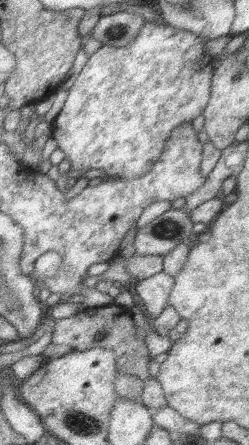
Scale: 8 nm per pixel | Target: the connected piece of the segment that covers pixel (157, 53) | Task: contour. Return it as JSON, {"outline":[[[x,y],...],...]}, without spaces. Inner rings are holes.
{"outline":[[[146,22],[140,36],[126,48],[98,48],[70,86],[62,112],[50,122],[52,138],[70,160],[72,170],[104,170],[106,178],[134,178],[146,174],[160,158],[172,130],[184,122],[192,122],[208,106],[216,64],[206,56],[204,42],[208,42],[208,38],[198,38],[196,34],[166,24]]]}

